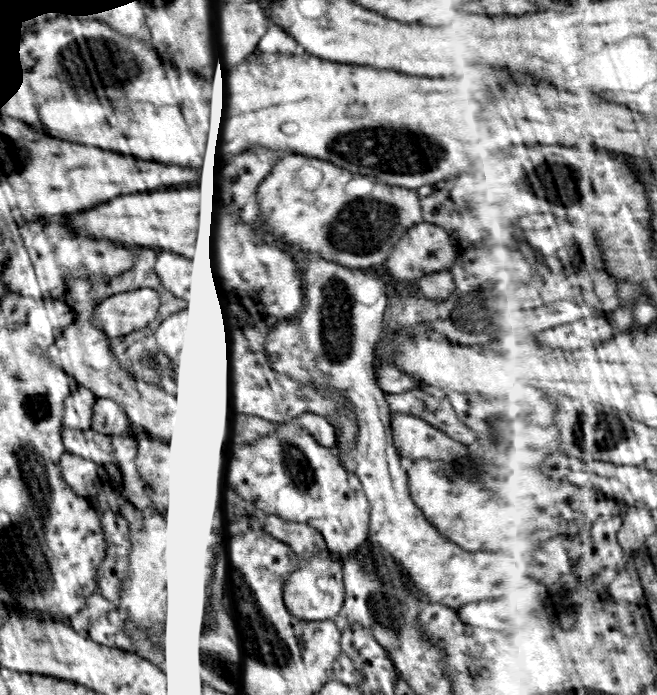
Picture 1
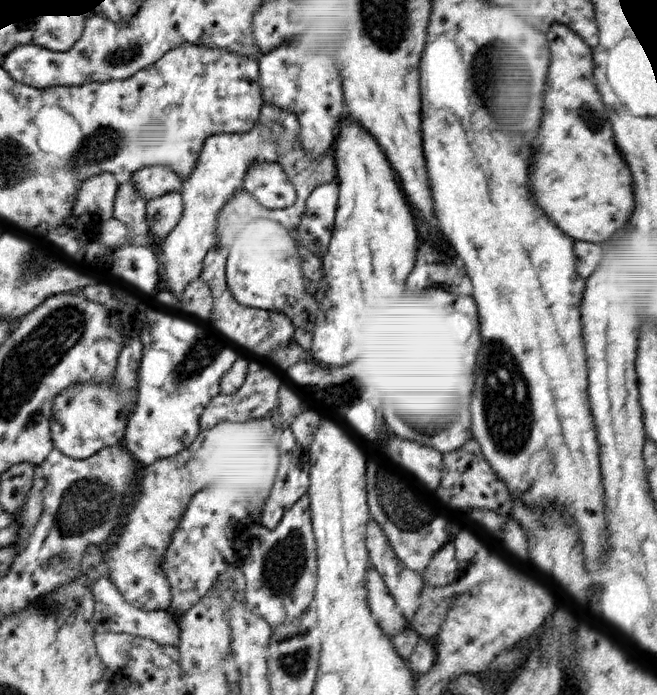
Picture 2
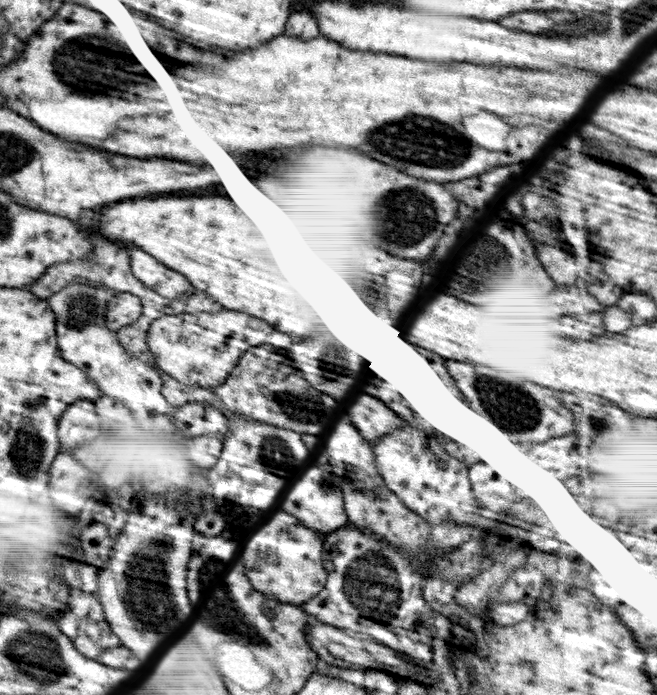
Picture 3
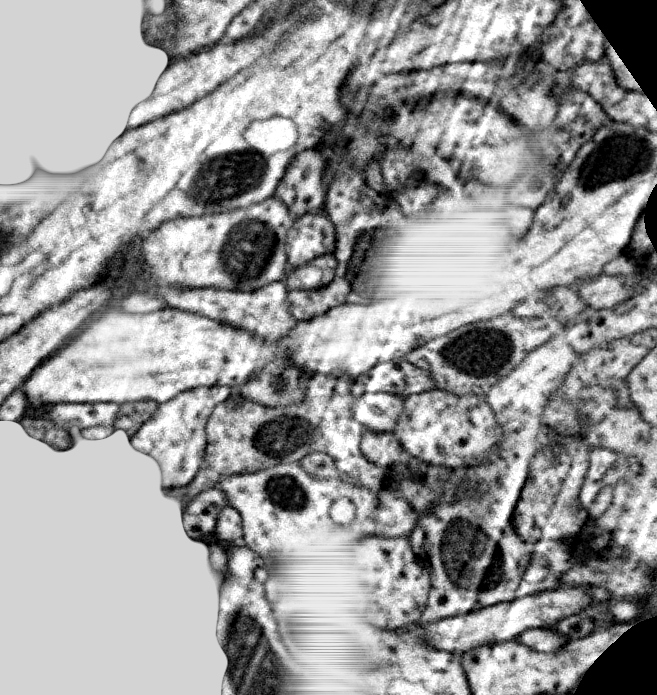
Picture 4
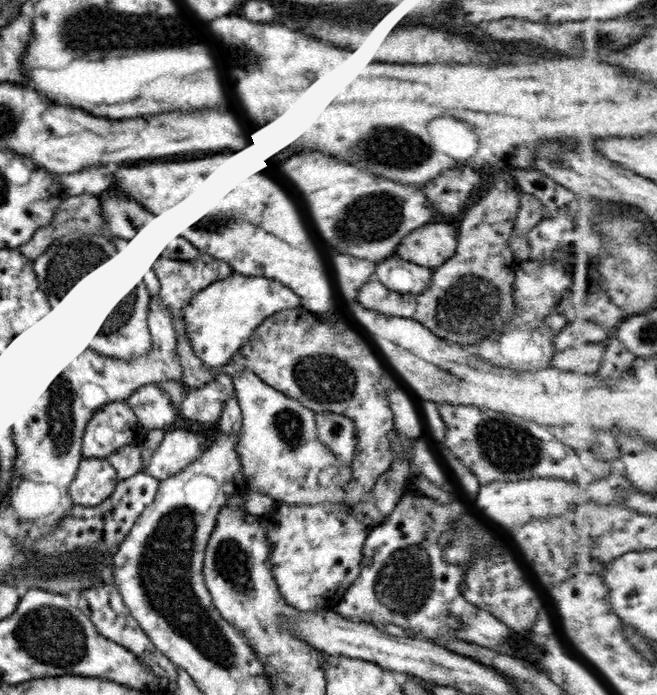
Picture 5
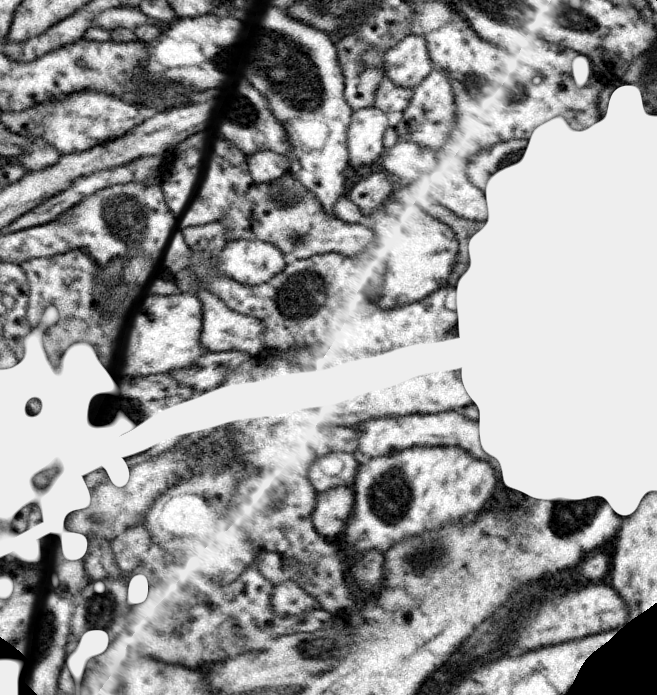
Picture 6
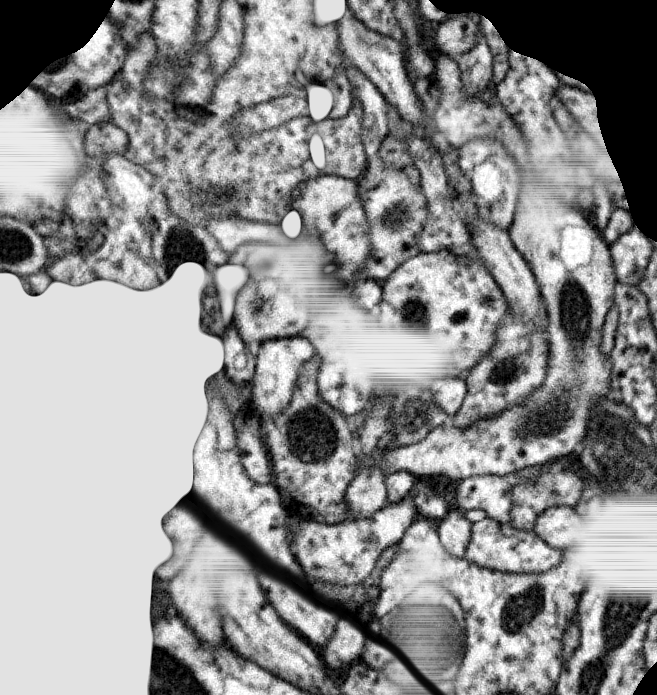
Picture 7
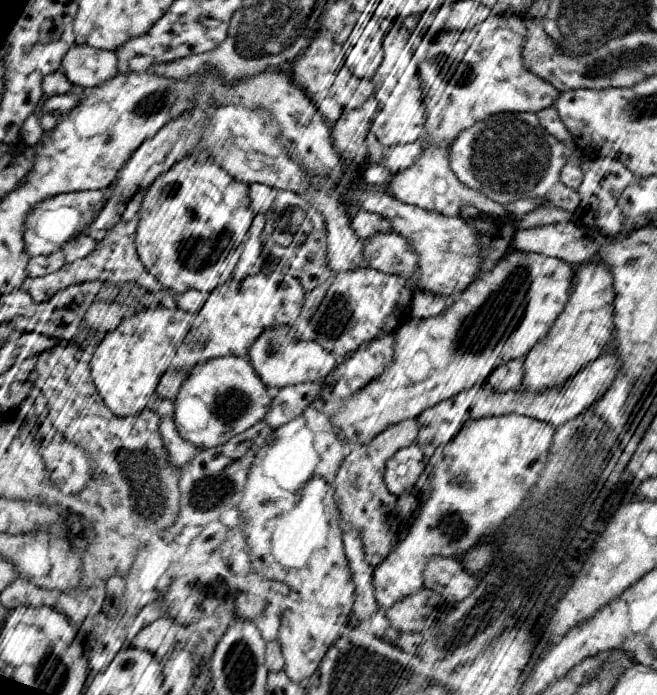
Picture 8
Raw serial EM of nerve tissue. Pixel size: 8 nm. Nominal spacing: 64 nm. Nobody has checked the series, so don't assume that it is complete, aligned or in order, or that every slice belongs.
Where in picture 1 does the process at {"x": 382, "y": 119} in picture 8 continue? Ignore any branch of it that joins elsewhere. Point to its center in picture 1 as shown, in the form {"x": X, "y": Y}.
{"x": 79, "y": 403}

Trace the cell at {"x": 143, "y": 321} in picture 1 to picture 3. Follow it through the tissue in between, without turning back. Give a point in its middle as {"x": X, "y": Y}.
{"x": 123, "y": 311}

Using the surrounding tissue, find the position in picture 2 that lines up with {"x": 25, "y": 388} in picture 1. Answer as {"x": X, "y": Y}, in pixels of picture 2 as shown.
{"x": 166, "y": 120}

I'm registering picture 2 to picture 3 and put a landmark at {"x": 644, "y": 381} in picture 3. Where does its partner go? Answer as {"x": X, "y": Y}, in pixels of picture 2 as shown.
{"x": 351, "y": 689}

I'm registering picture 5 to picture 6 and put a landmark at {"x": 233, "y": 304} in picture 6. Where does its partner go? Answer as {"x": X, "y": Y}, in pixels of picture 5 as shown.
{"x": 384, "y": 422}

